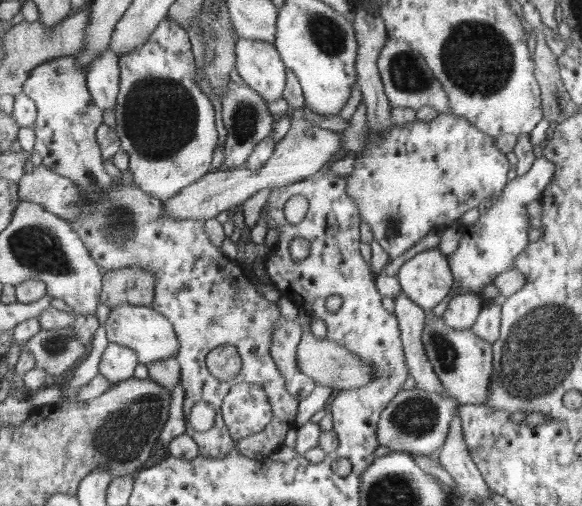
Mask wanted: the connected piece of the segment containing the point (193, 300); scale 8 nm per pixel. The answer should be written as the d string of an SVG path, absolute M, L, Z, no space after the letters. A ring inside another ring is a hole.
M75 55L63 56L37 66L25 82L23 92L34 100L39 110L34 126L37 134L35 150L41 155L42 164L46 168L77 182L85 197L91 202L93 212L88 216L80 217L80 219L70 220L70 224L73 226L73 230L78 232L78 237L82 237L82 242L89 248L90 256L94 258L94 262L104 272L130 266L150 269L155 272L156 294L152 307L166 315L170 322L173 322L177 337L181 342L181 350L178 352L177 360L181 363L181 382L186 391L185 417L190 420L192 408L202 400L210 402L218 410L216 426L212 430L198 432L192 426L187 426L187 433L192 435L199 444L199 454L206 459L226 458L231 452L239 450L244 456L256 460L264 460L270 454L274 454L284 442L286 434L299 427L297 414L300 404L300 401L289 391L286 377L282 371L278 370L278 364L271 354L275 326L278 321L284 319L279 304L268 302L266 298L260 296L260 292L252 284L252 278L248 278L248 271L240 264L239 260L228 258L219 247L213 244L213 240L208 238L208 234L204 230L206 220L172 219L170 213L165 212L164 201L153 197L138 185L120 184L104 170L101 143L97 139L98 129L105 120L104 110L94 100L87 83L87 75L81 69ZM224 344L235 346L241 356L243 368L240 374L244 376L242 382L246 381L262 386L267 392L273 410L272 422L264 430L239 441L234 440L222 412L223 402L228 396L230 388L220 386L222 382L216 380L206 366L206 356L214 348L224 346Z

